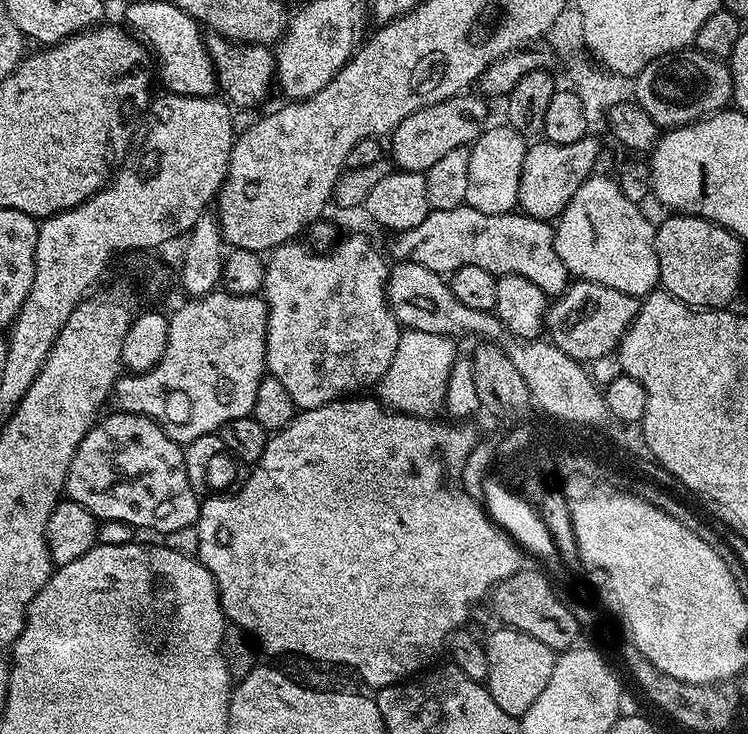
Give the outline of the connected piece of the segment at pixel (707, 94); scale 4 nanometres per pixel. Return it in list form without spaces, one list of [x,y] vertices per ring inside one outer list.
[[[685,50],[654,58],[635,77],[635,103],[640,105],[657,129],[681,128],[725,111],[732,104],[732,75],[727,63],[704,52]]]

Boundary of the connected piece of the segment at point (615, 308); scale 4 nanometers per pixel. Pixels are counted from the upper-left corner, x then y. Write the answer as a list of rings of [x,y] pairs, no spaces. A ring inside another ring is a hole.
[[[576,280],[569,283],[562,295],[549,303],[546,336],[570,358],[591,362],[603,356],[611,356],[619,349],[620,340],[634,322],[639,309],[640,300],[637,297],[610,290],[610,286],[602,286],[598,282]]]

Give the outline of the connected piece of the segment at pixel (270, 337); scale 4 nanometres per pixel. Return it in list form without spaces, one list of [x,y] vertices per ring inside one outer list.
[[[348,236],[344,241],[333,243],[327,250],[317,250],[315,247],[309,246],[307,243],[289,242],[280,244],[277,248],[272,249],[267,257],[264,266],[264,286],[262,289],[262,299],[268,306],[268,329],[266,330],[266,368],[274,378],[278,378],[278,382],[282,382],[282,386],[286,386],[290,398],[296,404],[297,409],[317,408],[323,404],[328,404],[332,400],[339,400],[347,397],[349,394],[356,394],[359,388],[368,388],[379,385],[380,379],[384,374],[390,362],[394,358],[394,350],[398,348],[400,341],[400,333],[402,325],[396,321],[392,313],[392,307],[388,305],[388,274],[389,265],[384,265],[382,257],[376,253],[376,248],[368,240],[363,240],[360,236]]]

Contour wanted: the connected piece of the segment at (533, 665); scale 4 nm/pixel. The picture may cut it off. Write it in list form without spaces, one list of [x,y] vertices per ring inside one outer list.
[[[507,626],[497,627],[492,637],[487,637],[488,678],[486,687],[488,693],[506,710],[506,714],[522,718],[530,706],[534,706],[534,698],[546,690],[546,682],[550,682],[550,674],[554,674],[557,653],[550,646],[538,642],[525,632]]]

